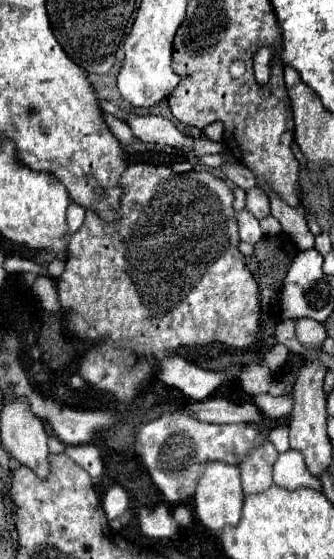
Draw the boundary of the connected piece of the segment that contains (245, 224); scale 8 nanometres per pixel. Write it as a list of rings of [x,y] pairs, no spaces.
[[[248,210],[236,212],[236,220],[238,220],[238,232],[240,232],[240,238],[242,238],[244,242],[256,244],[256,242],[262,238],[260,224],[258,224],[258,220],[256,220]]]

